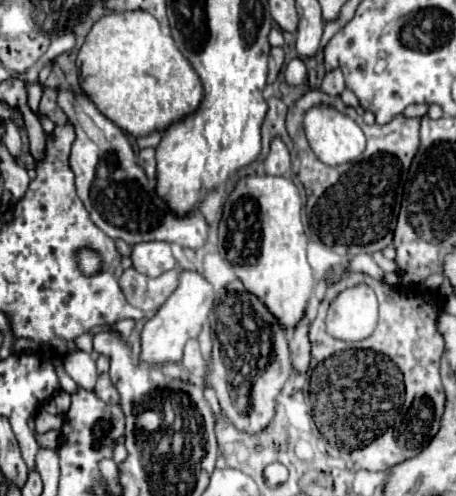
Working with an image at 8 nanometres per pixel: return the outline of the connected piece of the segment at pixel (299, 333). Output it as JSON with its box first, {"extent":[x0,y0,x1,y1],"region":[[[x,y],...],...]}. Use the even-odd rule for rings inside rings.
{"extent":[290,315,310,371],"region":[[[304,315],[304,319],[298,321],[298,325],[290,331],[290,353],[292,353],[292,361],[294,367],[298,371],[306,371],[308,363],[310,363],[310,339],[308,339],[308,325],[310,325],[310,317]]]}

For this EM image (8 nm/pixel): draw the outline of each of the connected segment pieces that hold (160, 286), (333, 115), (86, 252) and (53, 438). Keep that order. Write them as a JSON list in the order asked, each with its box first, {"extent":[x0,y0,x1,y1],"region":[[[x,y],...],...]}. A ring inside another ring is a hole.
[{"extent":[120,269,180,313],"region":[[[126,269],[120,277],[120,287],[130,305],[142,309],[144,313],[154,313],[176,289],[178,273],[180,269],[172,269],[160,277],[148,277],[136,269]]]},{"extent":[304,105,366,165],"region":[[[326,105],[314,107],[306,113],[304,129],[306,129],[306,137],[308,137],[308,143],[314,151],[314,155],[326,165],[342,165],[342,163],[354,161],[366,149],[366,137],[362,133],[362,129],[344,113],[338,113],[336,109],[326,107]]]},{"extent":[76,247,104,277],"region":[[[82,247],[82,249],[78,249],[76,259],[78,259],[80,271],[82,271],[86,277],[102,273],[104,263],[102,263],[102,255],[98,255],[98,251],[94,251],[94,249],[90,249],[90,247]]]},{"extent":[29,418,61,449],"region":[[[30,418],[29,423],[30,423],[30,428],[34,431],[35,438],[36,438],[37,443],[39,444],[40,447],[42,447],[42,448],[50,448],[50,449],[57,449],[57,447],[58,447],[58,445],[59,445],[59,442],[58,442],[58,441],[59,441],[59,439],[60,439],[61,429],[59,429],[59,430],[51,430],[51,431],[49,431],[49,432],[47,432],[47,433],[45,433],[45,434],[39,435],[39,434],[37,434],[37,433],[35,432],[35,430],[34,430],[34,419],[33,419],[33,418]]]}]

